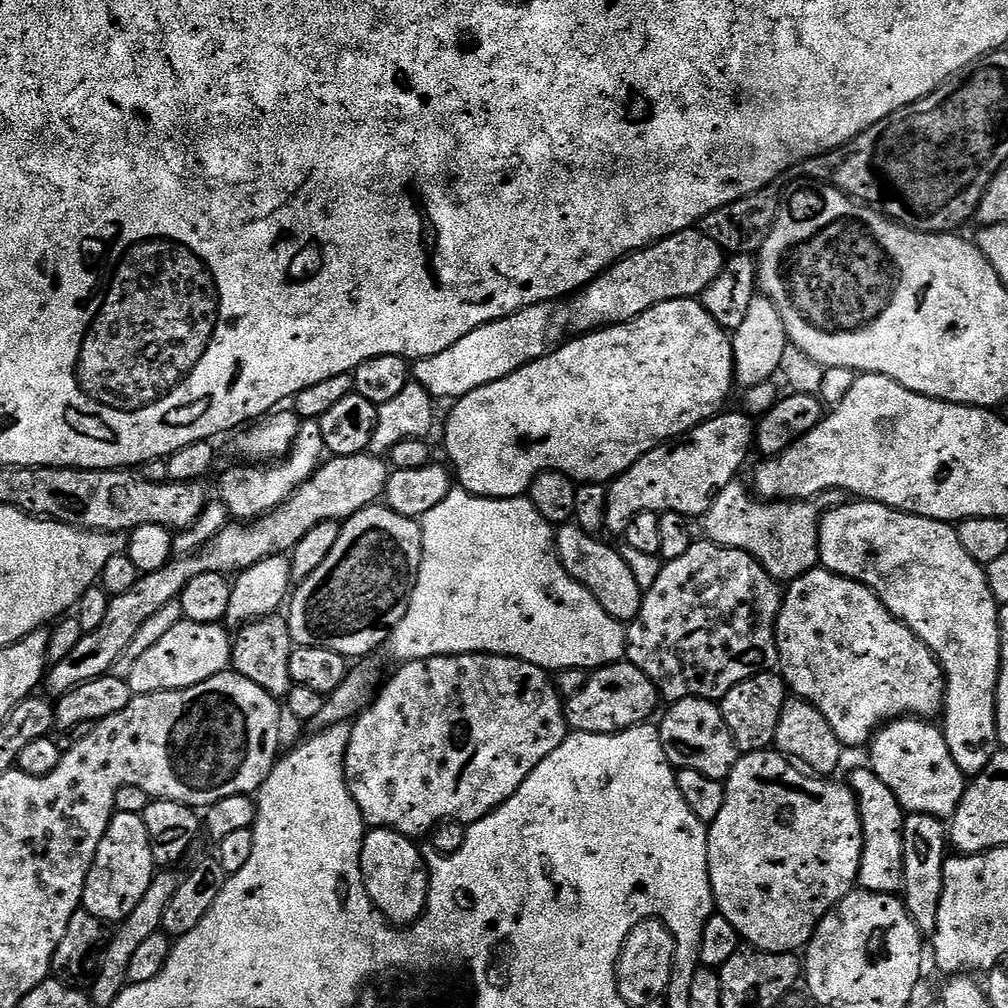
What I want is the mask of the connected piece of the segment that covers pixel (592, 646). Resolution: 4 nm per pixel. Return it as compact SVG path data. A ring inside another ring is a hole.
M453 487L451 494L442 498L434 510L430 510L420 520L422 530L422 562L418 570L416 585L412 588L412 596L408 600L408 609L398 622L398 626L390 633L390 645L392 644L392 656L396 662L409 660L425 660L431 656L461 656L471 652L485 652L491 656L509 656L530 662L547 672L557 672L562 669L585 668L589 672L606 665L621 663L627 655L627 631L625 625L611 618L602 606L562 566L562 562L556 553L554 528L538 514L532 501L524 496L515 496L509 500L492 500L489 496L476 496L473 492L467 492L465 488Z

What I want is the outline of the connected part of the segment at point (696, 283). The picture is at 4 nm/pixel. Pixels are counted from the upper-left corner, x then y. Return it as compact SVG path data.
M695 227L687 228L685 232L679 232L652 244L648 248L639 248L628 256L623 256L619 262L610 265L600 276L595 276L579 294L571 297L572 324L577 333L595 332L614 324L625 324L627 320L633 320L638 314L650 310L667 300L690 300L698 298L718 278L718 274L724 268L726 253L718 246L718 242L710 242L706 234Z

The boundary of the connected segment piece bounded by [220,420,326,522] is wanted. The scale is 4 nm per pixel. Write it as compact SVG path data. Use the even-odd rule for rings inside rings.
M305 420L298 434L292 439L292 449L283 460L267 466L240 466L228 468L220 476L220 500L228 507L229 517L240 522L259 520L267 512L272 512L280 504L286 503L291 496L316 473L325 459L326 449L322 442L322 430L315 420Z

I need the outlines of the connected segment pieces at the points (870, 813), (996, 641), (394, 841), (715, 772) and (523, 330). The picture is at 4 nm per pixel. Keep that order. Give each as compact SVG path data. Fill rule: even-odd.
M871 766L856 768L846 777L846 783L856 795L856 805L862 818L862 862L858 870L857 885L865 892L881 892L887 896L904 891L904 855L902 854L902 834L904 817L894 790L874 774Z
M857 499L855 502L841 502L837 508L830 508L825 511L824 516L820 519L820 564L827 571L837 572L840 576L865 584L883 602L886 610L890 610L890 614L894 618L898 618L910 631L918 634L918 638L922 638L922 642L926 642L926 646L930 646L930 650L936 656L936 661L940 664L940 669L944 671L944 711L942 713L944 724L942 723L942 731L946 738L946 746L950 746L950 754L954 758L954 762L958 762L958 766L963 770L965 777L971 778L979 774L998 751L996 743L996 691L1000 677L1000 608L996 603L994 594L990 594L990 586L984 568L978 562L974 562L974 558L970 558L970 554L966 554L962 542L958 542L955 527L943 520L931 520L925 516L899 512L897 508L888 508L884 504L876 504L873 500Z
M372 828L365 831L360 855L360 869L366 890L374 906L389 924L407 926L424 915L428 901L429 861L424 861L415 839L396 832L393 828Z
M686 698L669 703L667 707L668 713L659 717L658 727L662 750L668 763L677 770L698 770L698 774L706 774L706 778L727 781L736 765L738 753L734 738L730 734L730 726L726 726L720 713L719 703Z
M535 304L486 326L478 326L478 330L470 330L466 338L458 338L450 350L415 361L410 368L411 375L433 398L459 398L490 382L498 382L498 378L514 374L549 351L548 335L552 328L548 325L548 310L548 304Z

